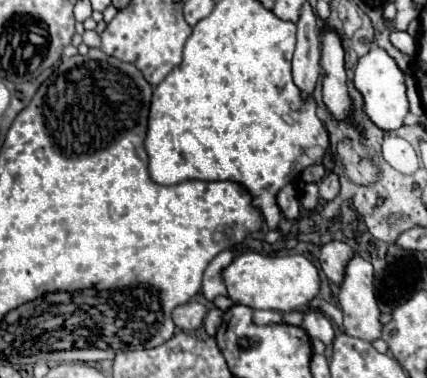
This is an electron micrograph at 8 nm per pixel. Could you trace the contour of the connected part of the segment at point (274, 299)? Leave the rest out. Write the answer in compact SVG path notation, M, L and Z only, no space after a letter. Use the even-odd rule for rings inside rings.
M245 251L221 271L221 277L231 301L237 305L247 305L251 309L273 309L289 313L305 307L319 293L319 273L315 265L303 255L269 257L257 251Z

